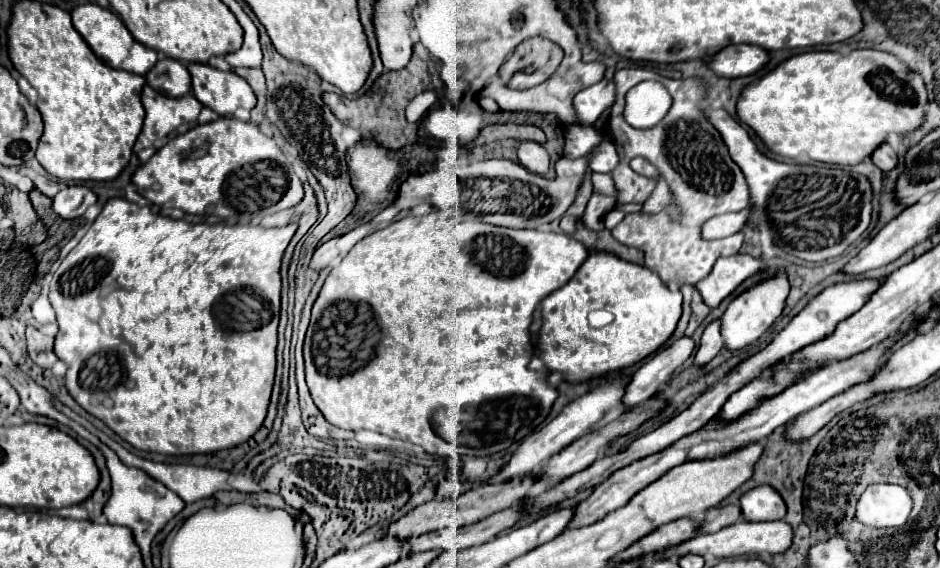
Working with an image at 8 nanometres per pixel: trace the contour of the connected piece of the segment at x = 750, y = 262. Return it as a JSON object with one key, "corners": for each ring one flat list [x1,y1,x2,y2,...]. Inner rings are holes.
{"corners":[[736,253,730,257,720,257,710,275,698,283,698,291,702,295,702,301,714,309,726,299,730,293,736,291,748,277,754,277,756,273,764,271,764,263,752,255]]}

